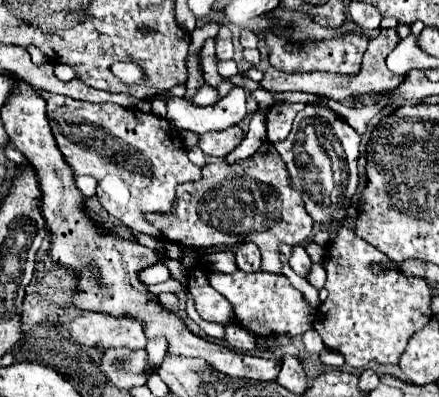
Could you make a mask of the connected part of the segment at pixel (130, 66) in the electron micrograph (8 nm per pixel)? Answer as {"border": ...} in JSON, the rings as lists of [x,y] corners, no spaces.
{"border":[[[114,62],[111,66],[111,72],[114,76],[118,76],[118,78],[122,78],[124,82],[130,82],[130,84],[138,84],[138,82],[142,82],[142,78],[144,78],[142,70],[140,70],[138,64],[134,64],[134,62]]]}

